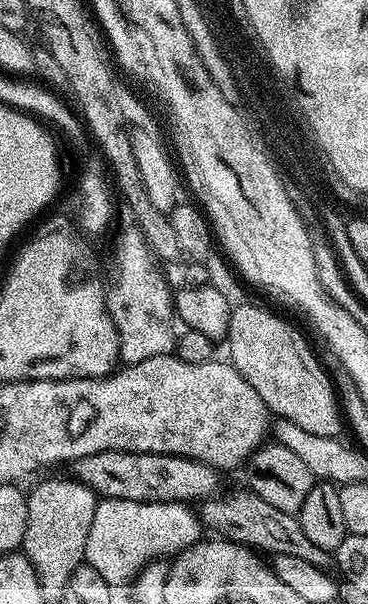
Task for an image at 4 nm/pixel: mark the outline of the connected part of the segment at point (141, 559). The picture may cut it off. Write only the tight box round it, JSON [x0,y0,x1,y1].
[85,498,203,587]

